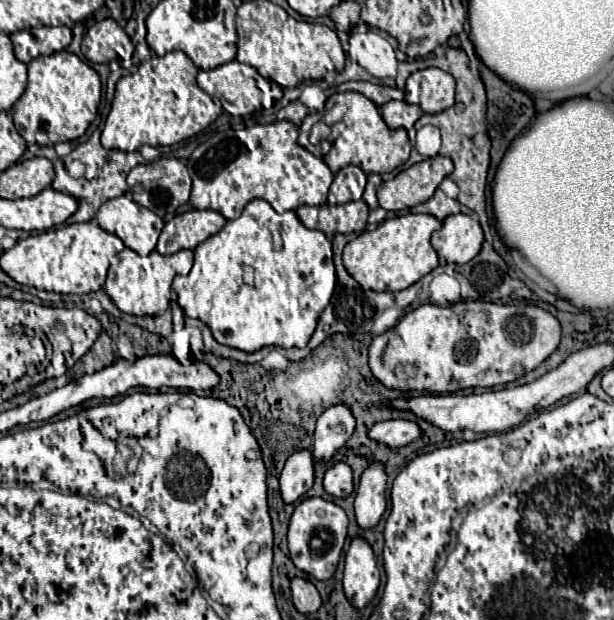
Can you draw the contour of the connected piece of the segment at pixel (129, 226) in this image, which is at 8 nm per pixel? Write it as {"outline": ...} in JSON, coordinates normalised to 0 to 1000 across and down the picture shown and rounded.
{"outline":[[[213,316],[174,323],[158,342],[158,358],[168,371],[194,381],[200,394],[226,413],[239,413],[252,403],[265,368],[265,352],[217,326]]]}

